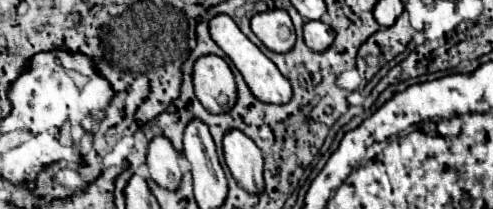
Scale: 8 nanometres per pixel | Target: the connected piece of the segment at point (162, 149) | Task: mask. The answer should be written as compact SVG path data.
M165 136L153 138L149 144L147 154L147 168L151 174L151 180L165 188L165 190L177 190L181 186L181 168L177 160L177 152L173 150L173 144Z

